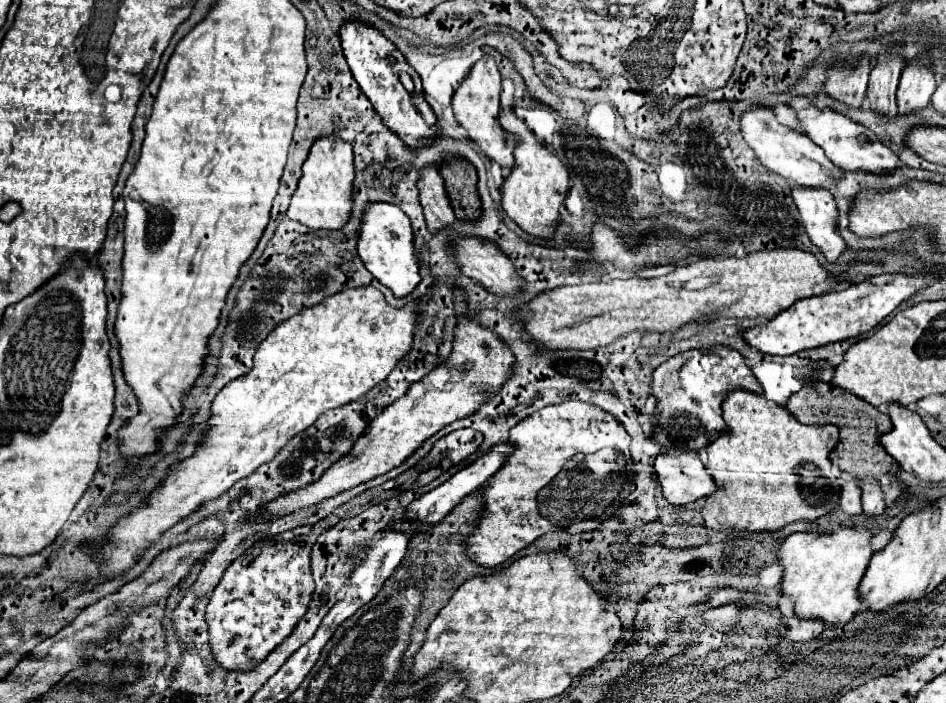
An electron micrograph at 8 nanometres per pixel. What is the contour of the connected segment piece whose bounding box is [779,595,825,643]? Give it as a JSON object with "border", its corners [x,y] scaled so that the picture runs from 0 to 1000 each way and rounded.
{"border":[[[826,846],[823,852],[823,866],[828,872],[828,886],[823,892],[823,900],[830,909],[836,912],[857,912],[864,909],[868,903],[868,898],[872,895],[872,886],[868,881],[845,881],[838,869],[838,852]]]}

